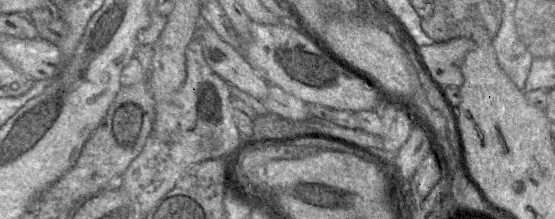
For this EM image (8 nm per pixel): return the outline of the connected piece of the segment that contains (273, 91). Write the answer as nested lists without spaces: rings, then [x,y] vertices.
[[[269,84],[268,93],[262,100],[268,113],[284,119],[303,121],[309,117],[309,105],[278,86]]]

